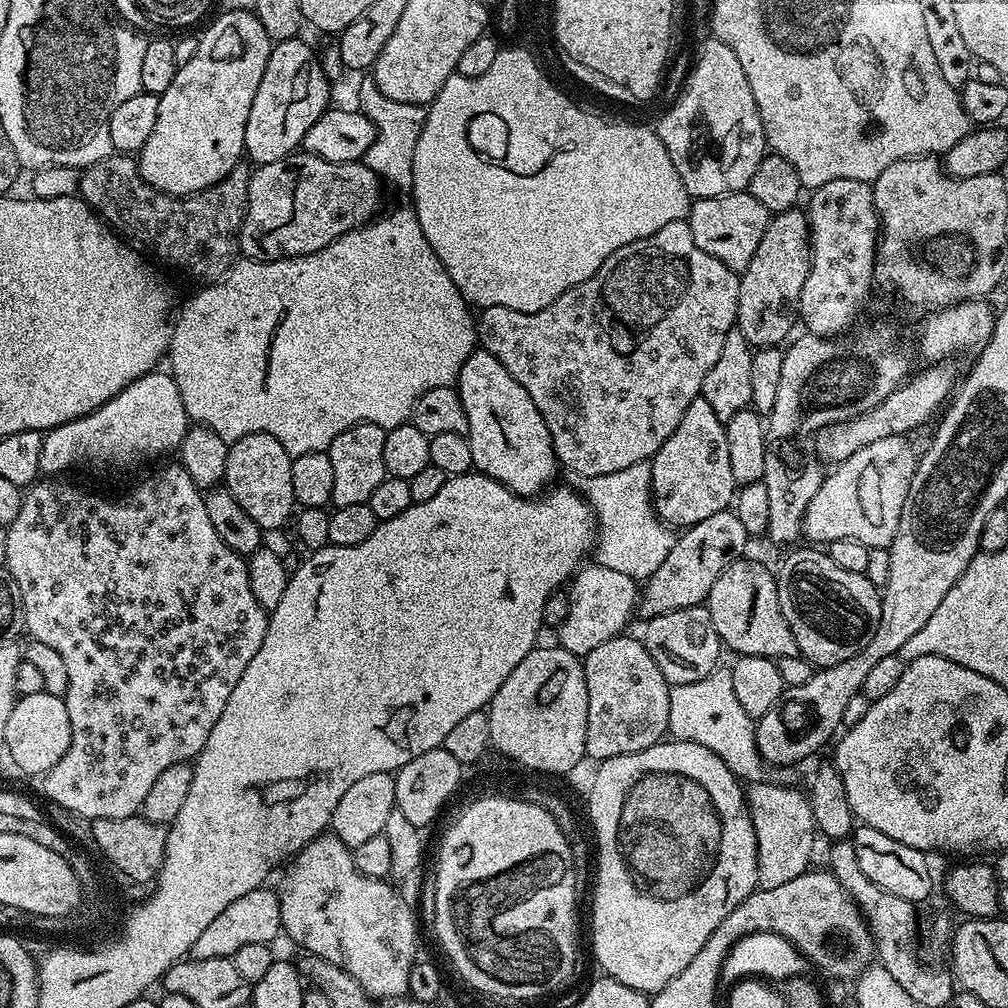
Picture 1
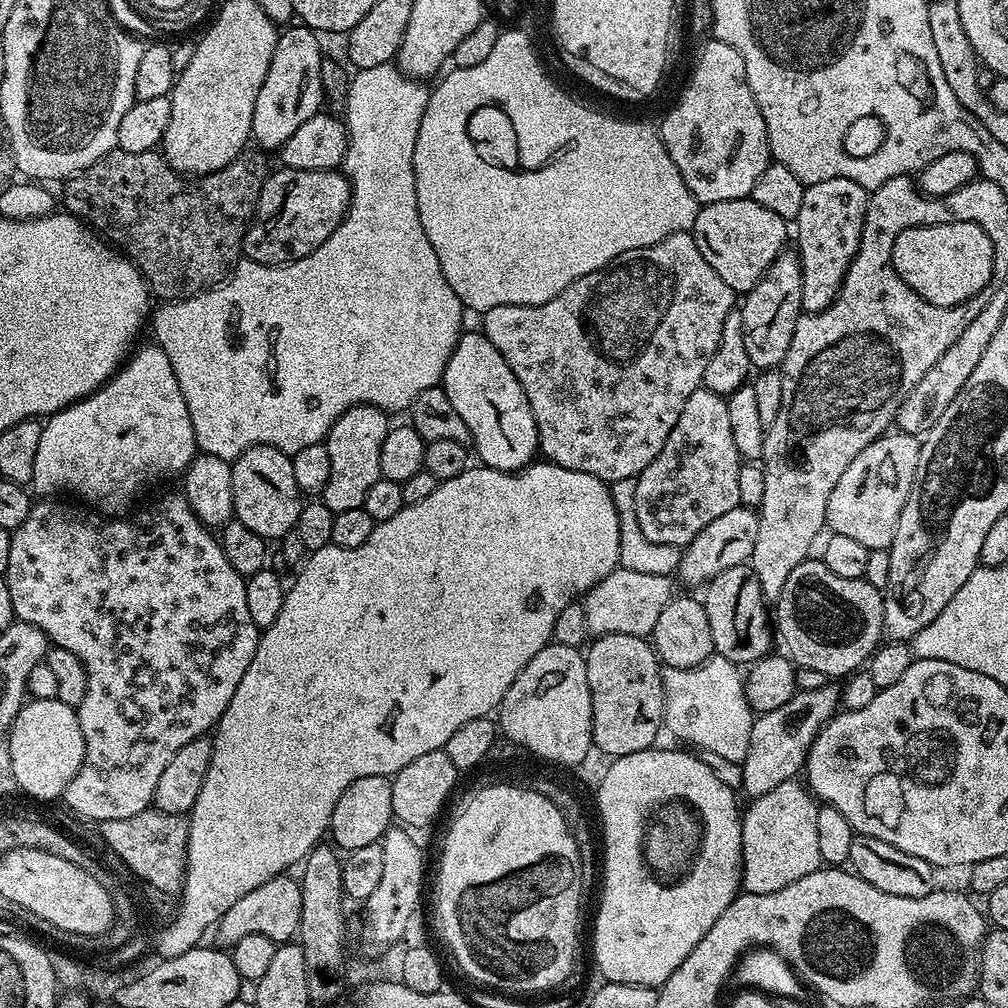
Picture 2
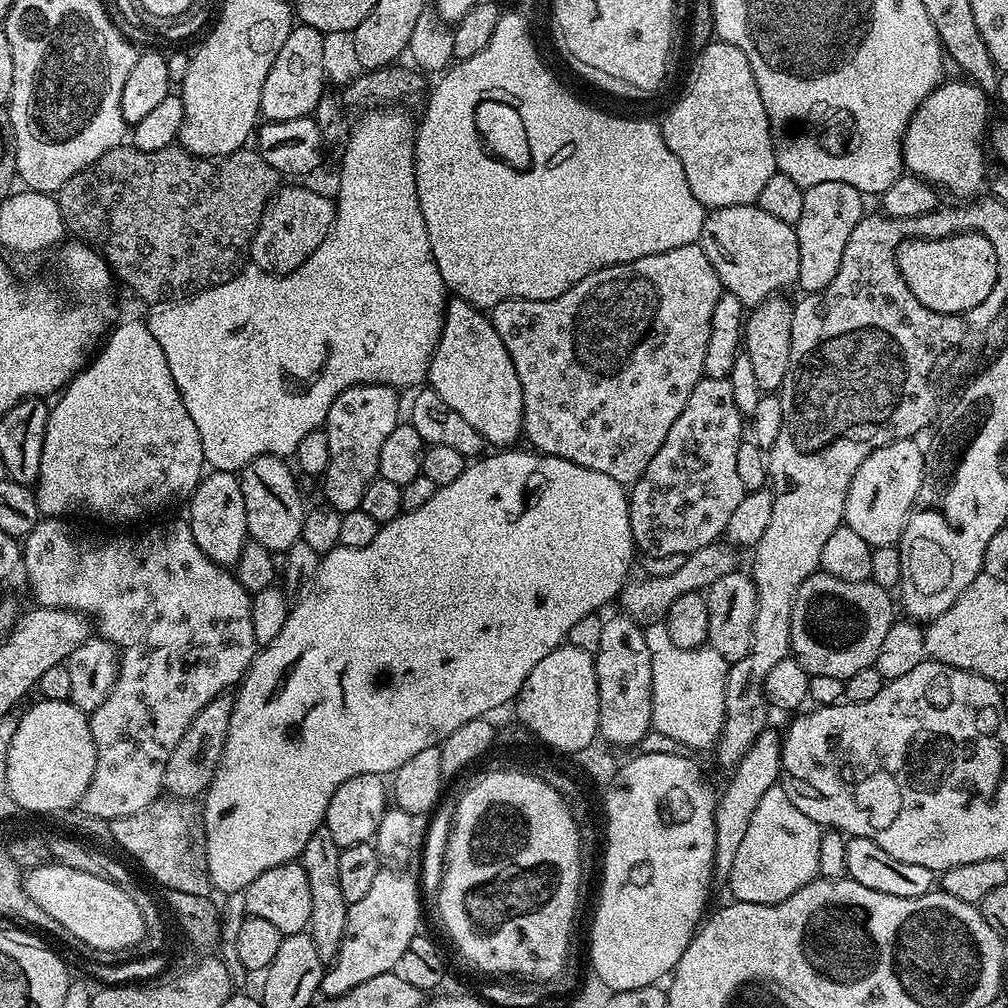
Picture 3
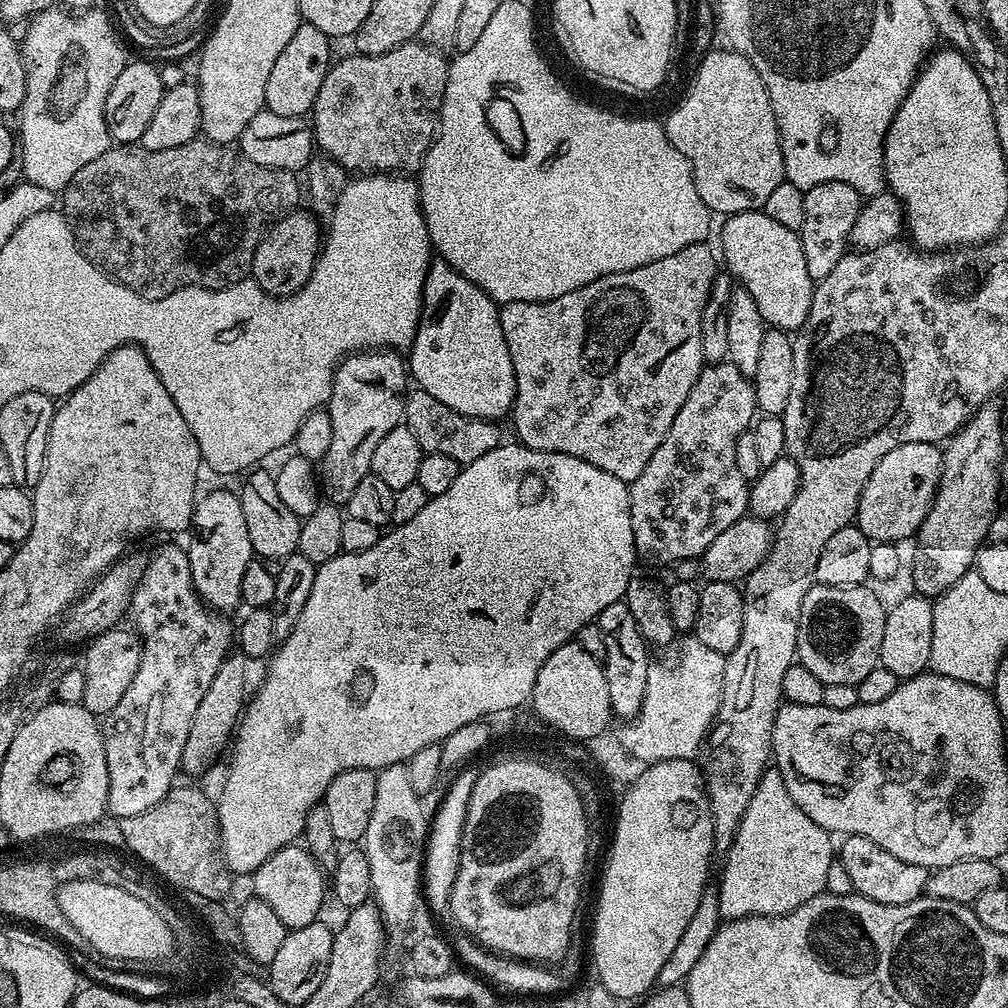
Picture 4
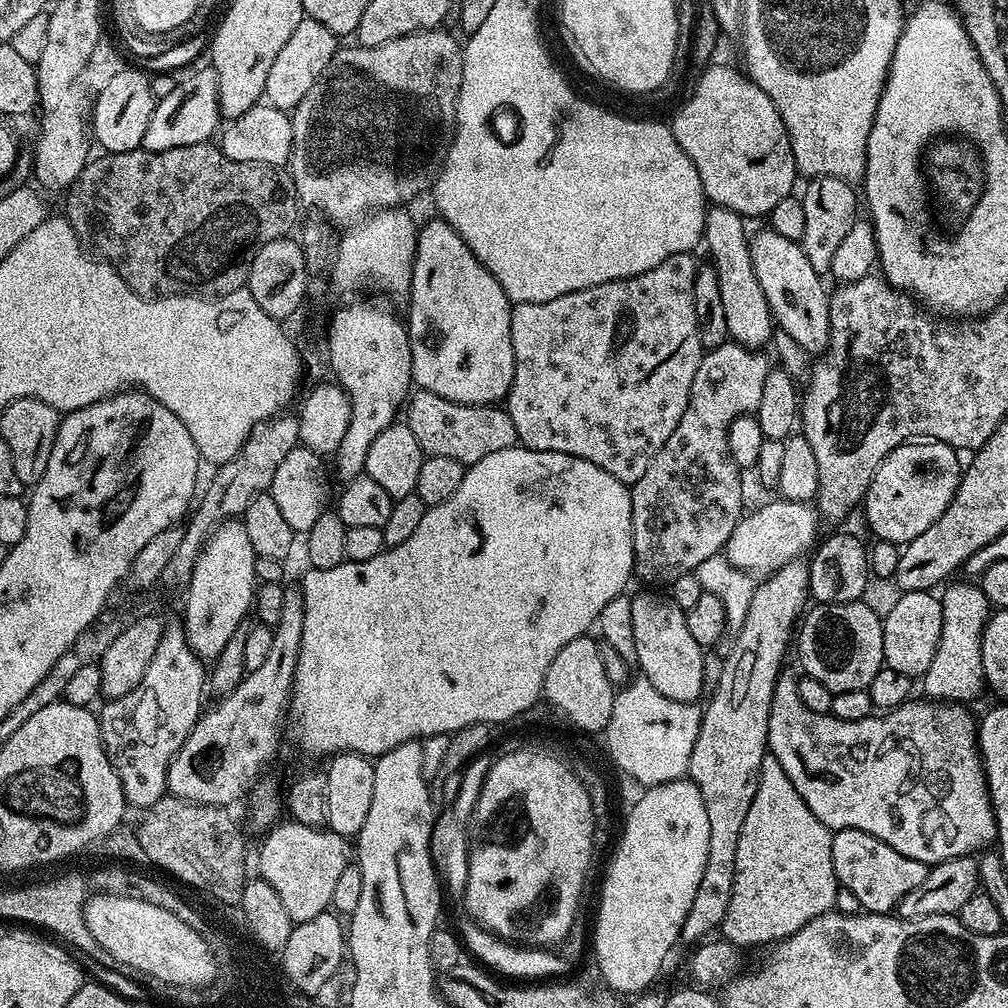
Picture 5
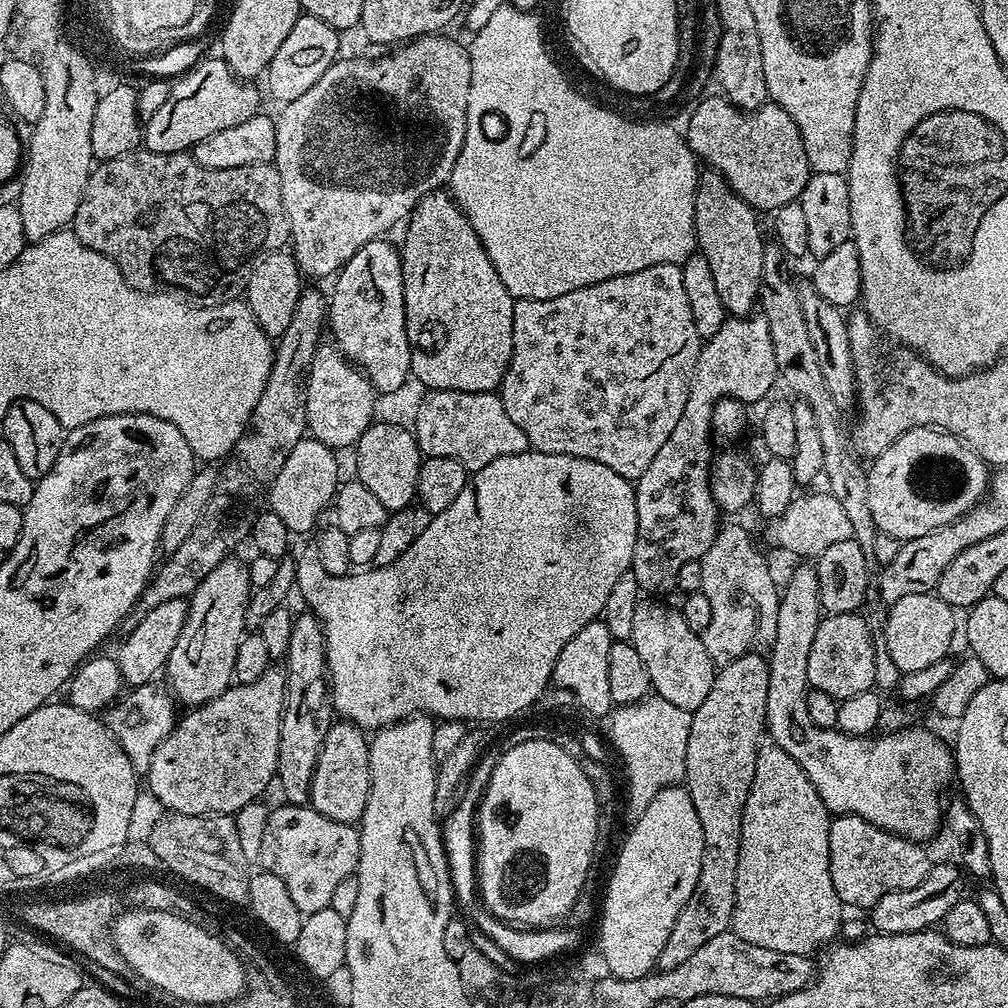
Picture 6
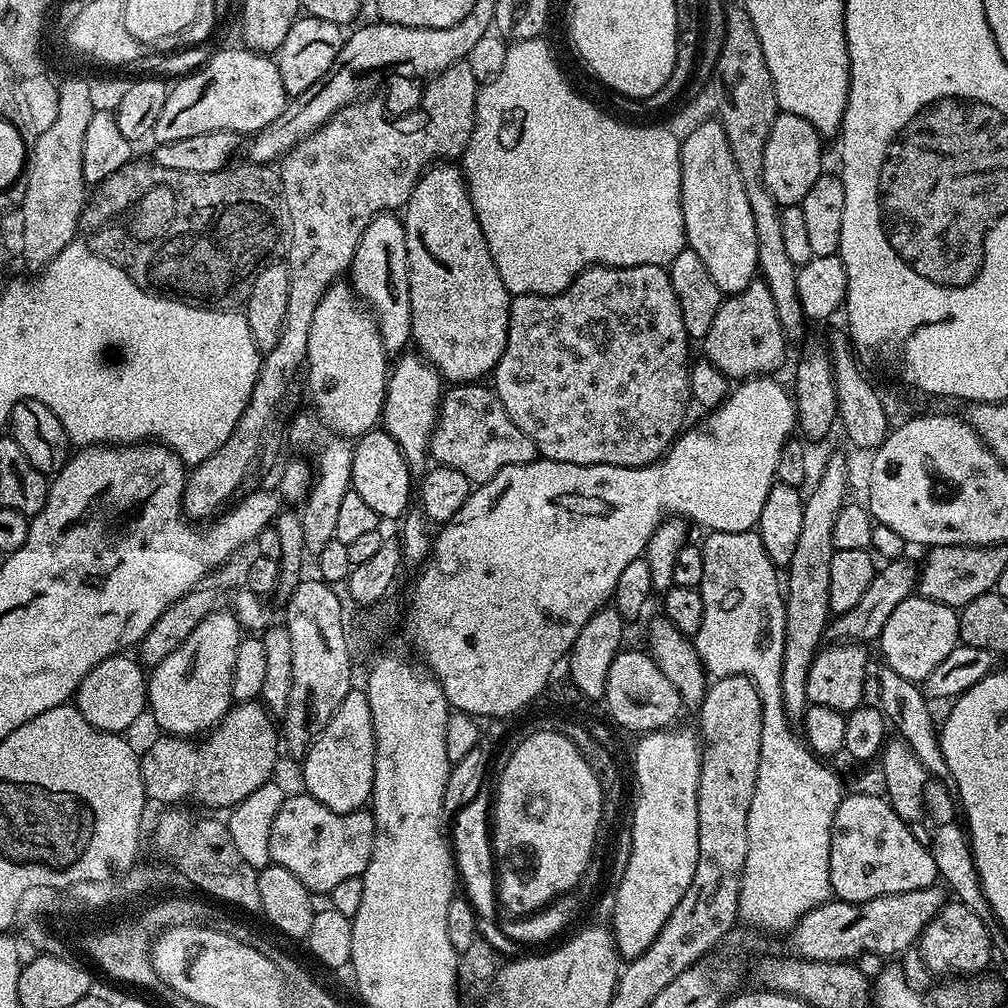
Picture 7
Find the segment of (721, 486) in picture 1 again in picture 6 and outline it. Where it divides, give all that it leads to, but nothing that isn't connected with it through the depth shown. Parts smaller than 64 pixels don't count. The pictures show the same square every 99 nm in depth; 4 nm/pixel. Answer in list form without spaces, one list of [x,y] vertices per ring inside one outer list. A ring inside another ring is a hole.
[[[763,314],[733,316],[725,319],[724,325],[716,334],[700,345],[700,353],[692,371],[692,381],[688,387],[686,407],[682,410],[682,418],[678,418],[670,438],[662,445],[662,450],[654,454],[654,462],[646,466],[646,474],[635,481],[636,513],[638,514],[638,530],[632,555],[632,577],[638,582],[641,593],[653,597],[663,597],[663,592],[676,588],[678,570],[686,566],[686,562],[701,560],[714,546],[714,538],[722,527],[722,513],[716,505],[712,493],[712,411],[722,398],[734,398],[743,404],[755,406],[775,384],[778,384],[778,362],[774,358],[774,338],[770,338],[770,326]]]

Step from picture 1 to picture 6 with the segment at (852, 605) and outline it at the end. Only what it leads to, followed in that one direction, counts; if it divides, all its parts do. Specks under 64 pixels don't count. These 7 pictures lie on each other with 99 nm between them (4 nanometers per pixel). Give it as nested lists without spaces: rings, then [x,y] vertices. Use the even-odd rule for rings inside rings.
[[[855,612],[825,615],[810,646],[809,689],[822,690],[822,694],[830,694],[830,698],[839,702],[854,698],[854,694],[873,691],[874,685],[874,644],[863,615]]]

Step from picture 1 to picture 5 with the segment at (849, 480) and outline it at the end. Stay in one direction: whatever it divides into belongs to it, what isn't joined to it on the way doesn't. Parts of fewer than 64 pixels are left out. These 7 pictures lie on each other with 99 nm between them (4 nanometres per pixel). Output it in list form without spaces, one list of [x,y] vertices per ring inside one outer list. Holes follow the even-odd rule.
[[[938,440],[901,444],[878,466],[868,481],[868,495],[862,501],[864,516],[876,540],[908,544],[922,530],[930,530],[956,497],[962,475],[957,449]]]

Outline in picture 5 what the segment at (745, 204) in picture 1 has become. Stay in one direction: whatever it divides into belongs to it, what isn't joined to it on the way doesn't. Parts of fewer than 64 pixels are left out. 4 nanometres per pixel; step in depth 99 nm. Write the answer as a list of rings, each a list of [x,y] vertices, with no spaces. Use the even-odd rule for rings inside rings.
[[[765,230],[750,240],[752,249],[752,261],[754,262],[754,274],[758,274],[758,286],[762,286],[762,294],[766,294],[766,302],[772,311],[772,319],[775,327],[781,332],[790,334],[798,346],[802,346],[809,354],[820,354],[828,347],[828,335],[830,334],[830,310],[828,309],[829,289],[824,289],[821,273],[810,266],[804,249],[797,241],[790,238],[782,238],[782,234]]]

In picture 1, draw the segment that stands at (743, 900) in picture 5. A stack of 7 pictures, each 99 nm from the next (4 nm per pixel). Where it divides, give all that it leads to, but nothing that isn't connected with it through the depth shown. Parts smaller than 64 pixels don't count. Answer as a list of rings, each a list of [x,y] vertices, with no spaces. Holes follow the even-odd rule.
[[[756,782],[747,789],[748,813],[754,826],[758,846],[757,885],[762,888],[783,886],[803,872],[809,871],[812,847],[818,841],[818,829],[814,822],[812,801],[800,793],[796,786],[771,782]]]

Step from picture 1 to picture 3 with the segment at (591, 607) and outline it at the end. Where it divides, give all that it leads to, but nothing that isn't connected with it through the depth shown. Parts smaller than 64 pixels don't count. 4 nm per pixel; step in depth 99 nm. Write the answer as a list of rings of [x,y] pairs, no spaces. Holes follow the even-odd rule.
[[[717,542],[710,546],[702,546],[696,552],[688,553],[682,566],[674,570],[669,576],[648,576],[644,580],[629,579],[620,589],[618,604],[621,604],[623,615],[631,616],[641,625],[655,624],[663,621],[664,615],[670,610],[674,598],[682,598],[687,592],[703,593],[718,578],[725,574],[737,571],[736,556],[733,549],[727,543]]]

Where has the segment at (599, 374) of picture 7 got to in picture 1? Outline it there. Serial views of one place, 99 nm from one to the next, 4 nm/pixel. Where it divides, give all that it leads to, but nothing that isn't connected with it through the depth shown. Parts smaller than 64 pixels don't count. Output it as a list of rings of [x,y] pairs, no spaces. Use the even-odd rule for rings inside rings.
[[[687,219],[678,222],[670,222],[670,226],[662,226],[654,234],[646,238],[638,238],[610,254],[602,266],[586,282],[578,282],[566,294],[559,296],[550,306],[546,306],[537,312],[519,312],[510,310],[506,306],[490,306],[479,313],[476,320],[476,335],[478,344],[483,351],[494,354],[514,378],[534,398],[534,406],[538,406],[538,414],[546,422],[546,430],[550,430],[552,445],[556,451],[556,458],[561,469],[569,468],[576,478],[582,476],[597,476],[598,474],[614,474],[614,470],[626,470],[626,466],[634,466],[643,460],[651,461],[657,450],[674,434],[678,422],[682,422],[682,414],[686,414],[686,406],[694,402],[700,396],[702,382],[706,374],[718,362],[722,354],[722,346],[726,346],[726,334],[736,327],[736,315],[738,314],[738,290],[740,289],[740,277],[730,266],[718,262],[714,254],[706,254],[706,250],[700,249],[694,243],[694,234],[690,234],[690,226]]]

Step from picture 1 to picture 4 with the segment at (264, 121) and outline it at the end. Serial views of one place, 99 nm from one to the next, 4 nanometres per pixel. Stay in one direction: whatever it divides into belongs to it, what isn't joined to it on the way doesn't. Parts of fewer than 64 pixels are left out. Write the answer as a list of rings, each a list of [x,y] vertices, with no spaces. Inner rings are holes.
[[[300,23],[298,30],[294,30],[294,38],[290,38],[290,42],[286,42],[286,47],[282,49],[282,54],[278,54],[274,70],[270,70],[264,108],[283,116],[307,117],[318,98],[318,90],[322,90],[322,82],[333,60],[329,37],[314,26]]]

